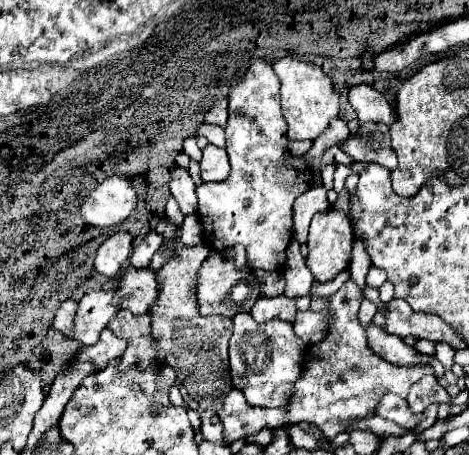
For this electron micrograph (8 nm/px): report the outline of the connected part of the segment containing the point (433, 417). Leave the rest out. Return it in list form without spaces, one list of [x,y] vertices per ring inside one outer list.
[[[433,404],[433,406],[429,406],[425,412],[423,412],[423,420],[413,428],[413,432],[421,432],[421,430],[425,430],[425,428],[429,428],[429,426],[433,426],[435,422],[437,422],[437,404]]]

